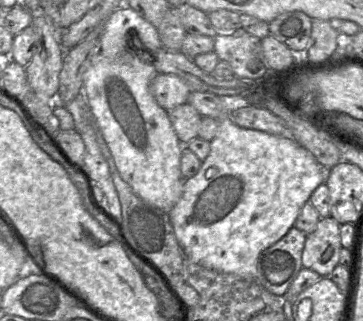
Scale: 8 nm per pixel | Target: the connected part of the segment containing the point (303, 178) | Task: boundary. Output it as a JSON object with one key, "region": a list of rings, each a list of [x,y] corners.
{"region":[[[222,96],[224,117],[217,118],[218,130],[211,151],[199,172],[186,179],[180,200],[169,212],[170,222],[185,258],[205,268],[257,281],[257,263],[261,253],[282,239],[315,191],[325,183],[327,170],[293,139],[245,129],[236,125],[231,114],[249,105],[243,96]]]}

